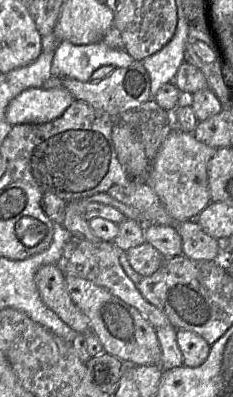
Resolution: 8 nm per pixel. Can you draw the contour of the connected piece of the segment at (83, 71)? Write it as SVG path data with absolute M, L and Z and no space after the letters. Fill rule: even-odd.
M102 40L91 44L62 41L51 64L51 76L69 77L86 82L92 73L104 65L127 67L135 61L124 49L113 49Z

